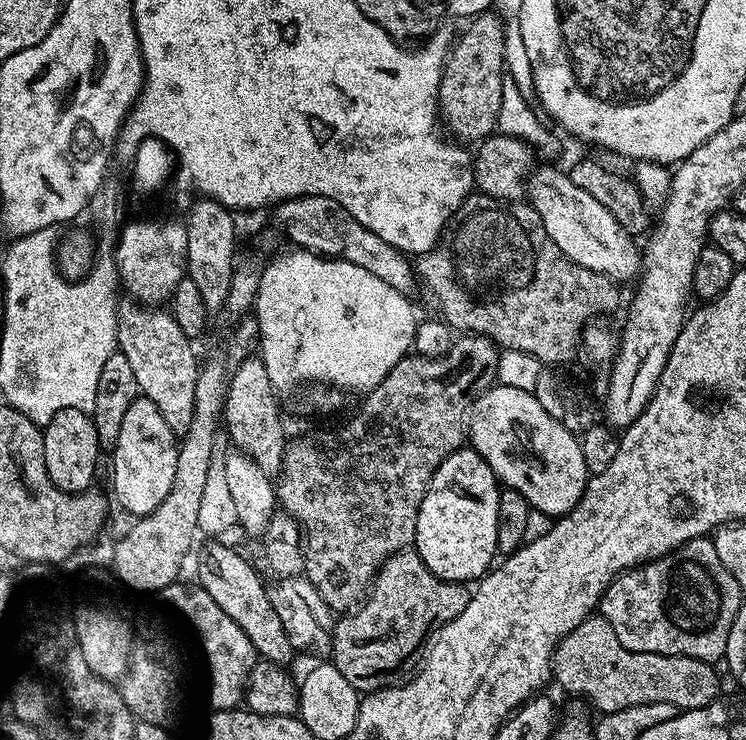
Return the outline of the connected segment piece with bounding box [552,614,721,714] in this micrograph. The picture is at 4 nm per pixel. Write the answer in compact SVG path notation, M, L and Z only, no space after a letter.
M599 614L587 616L582 626L570 630L570 634L562 638L556 653L552 656L552 674L555 683L560 683L570 695L589 700L600 714L626 710L626 706L638 706L646 702L670 702L680 710L704 708L721 695L720 676L712 668L715 667L709 661L689 656L663 656L626 650L626 646L618 642L614 626L610 626L610 622L606 622L606 618Z

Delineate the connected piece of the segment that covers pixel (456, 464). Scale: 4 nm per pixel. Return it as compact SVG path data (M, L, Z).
M471 446L450 454L438 466L418 510L414 550L435 576L467 585L488 575L497 559L498 502L502 488L490 466Z

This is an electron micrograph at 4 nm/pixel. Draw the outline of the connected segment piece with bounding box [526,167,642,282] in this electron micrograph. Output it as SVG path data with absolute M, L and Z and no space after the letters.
M539 168L528 177L526 200L538 218L542 218L542 226L546 226L546 234L554 238L554 246L558 246L566 258L578 262L578 266L586 266L586 270L594 270L617 282L635 281L642 271L642 252L632 241L635 240L633 233L627 232L594 194L582 190L582 186L574 186L567 171Z

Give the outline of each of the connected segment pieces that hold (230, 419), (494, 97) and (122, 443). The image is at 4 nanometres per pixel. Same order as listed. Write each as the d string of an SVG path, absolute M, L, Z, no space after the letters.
M249 358L241 362L235 367L231 373L228 385L228 398L224 402L224 418L223 425L225 433L228 432L229 441L239 451L251 457L251 459L262 468L263 472L269 476L274 476L279 473L284 457L284 448L287 444L286 426L282 424L280 418L280 410L278 408L278 389L270 382L270 374L266 374L266 366L263 360L259 358Z
M497 13L479 14L468 25L466 32L455 41L445 60L440 79L440 113L453 135L462 142L471 144L483 140L497 129L498 114L502 101L502 82L506 73L505 23Z
M140 394L136 398L136 400L130 402L130 410L126 410L126 415L124 420L122 421L122 431L119 432L118 434L118 442L115 444L115 446L111 449L112 452L112 492L111 495L114 497L116 495L116 500L118 503L121 504L122 507L125 508L126 511L128 512L133 512L133 517L139 518L142 516L149 516L151 512L153 512L154 509L158 506L158 502L162 502L162 498L166 498L166 494L170 494L170 486L174 486L174 469L178 467L178 436L172 432L170 426L166 424L166 421L164 418L162 418L162 413L160 410L158 410L158 407L154 404L154 402L150 402L150 398L146 395Z

